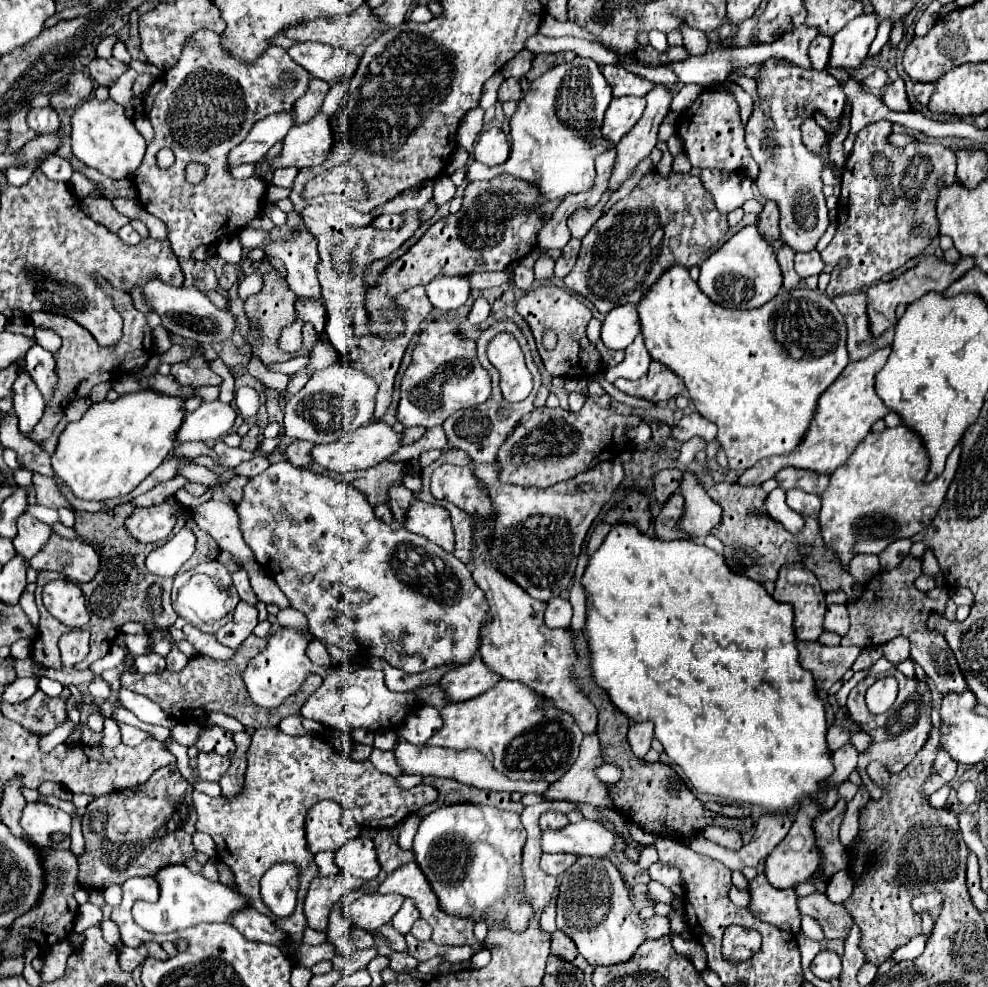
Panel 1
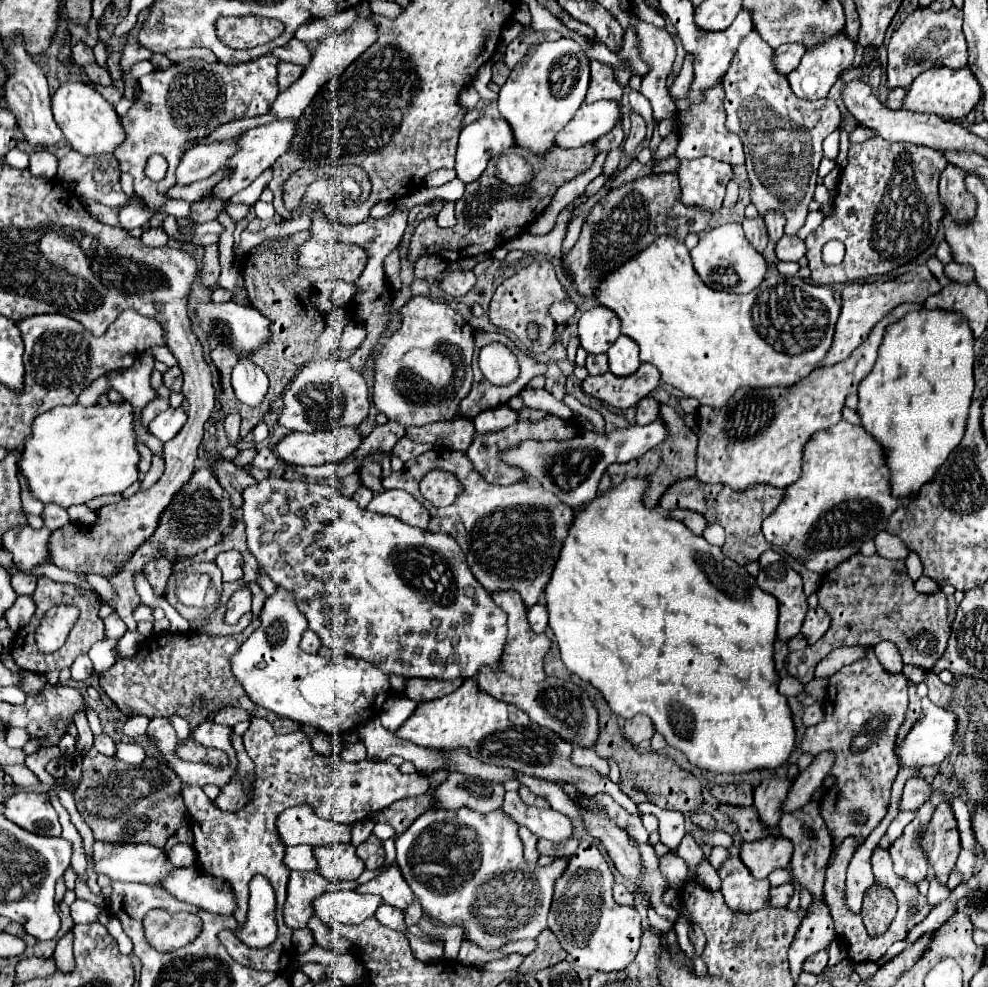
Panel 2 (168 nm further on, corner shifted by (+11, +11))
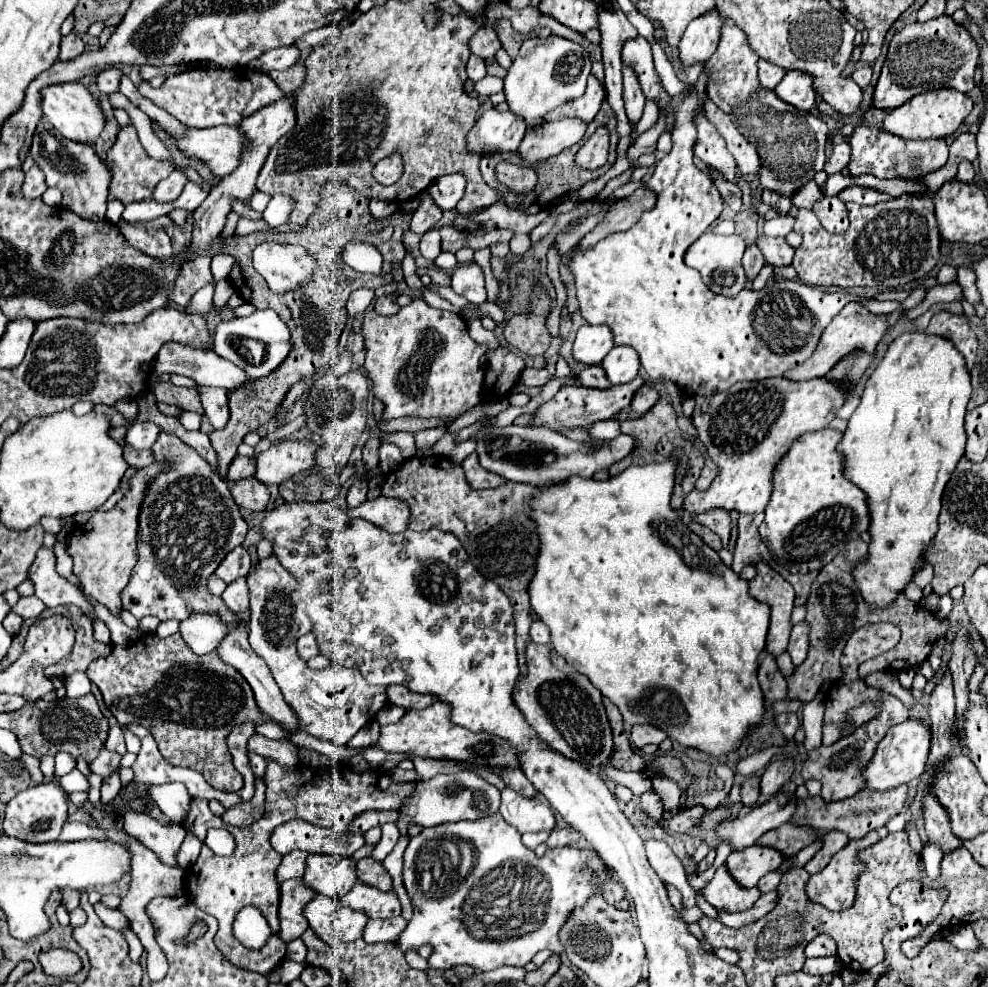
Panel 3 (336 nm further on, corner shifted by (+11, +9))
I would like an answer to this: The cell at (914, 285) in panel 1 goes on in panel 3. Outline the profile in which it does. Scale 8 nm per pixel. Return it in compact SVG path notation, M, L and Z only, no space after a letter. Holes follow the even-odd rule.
M852 301L848 303L838 315L836 319L824 329L824 335L820 337L820 343L814 351L814 355L804 361L800 367L788 371L786 379L792 381L808 381L812 377L824 377L828 375L828 371L834 369L834 365L838 361L842 361L846 355L850 353L858 353L858 351L866 351L872 353L878 345L878 341L882 339L884 331L888 329L888 313L870 313L860 301Z

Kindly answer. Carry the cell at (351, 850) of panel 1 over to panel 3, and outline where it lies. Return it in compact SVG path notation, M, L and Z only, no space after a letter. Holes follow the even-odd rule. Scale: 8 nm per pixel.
M308 855L306 859L304 883L320 895L342 897L356 881L356 861L352 857Z

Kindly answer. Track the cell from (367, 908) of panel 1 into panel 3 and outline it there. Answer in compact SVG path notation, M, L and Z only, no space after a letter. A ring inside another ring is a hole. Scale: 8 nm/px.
M316 895L304 907L304 917L316 935L328 945L334 941L360 939L368 923L368 915L364 915L364 911L348 909L340 903L338 897L332 899L324 895Z

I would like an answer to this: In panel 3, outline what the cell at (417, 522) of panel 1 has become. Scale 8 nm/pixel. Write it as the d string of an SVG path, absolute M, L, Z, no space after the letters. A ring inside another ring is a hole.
M376 497L372 501L364 501L356 509L348 509L348 515L362 517L370 523L376 523L378 527L386 529L388 533L400 533L408 529L410 523L410 507L408 503L392 497Z

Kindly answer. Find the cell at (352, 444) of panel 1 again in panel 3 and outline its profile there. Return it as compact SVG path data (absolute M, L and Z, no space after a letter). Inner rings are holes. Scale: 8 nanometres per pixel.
M300 439L276 441L256 457L256 479L264 485L280 485L294 473L316 465L316 443Z

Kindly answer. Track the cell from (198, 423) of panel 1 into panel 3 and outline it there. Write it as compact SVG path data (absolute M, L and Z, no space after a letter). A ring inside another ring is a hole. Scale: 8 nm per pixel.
M136 423L136 425L128 427L126 443L134 449L150 449L156 443L160 433L162 433L162 427L158 427L154 423Z

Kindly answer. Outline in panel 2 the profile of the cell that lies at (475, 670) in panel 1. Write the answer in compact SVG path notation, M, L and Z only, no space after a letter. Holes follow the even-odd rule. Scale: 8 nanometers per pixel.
M406 679L404 683L404 695L412 697L416 703L432 701L438 697L444 697L452 691L456 691L462 685L462 679L458 681L432 681L432 679Z

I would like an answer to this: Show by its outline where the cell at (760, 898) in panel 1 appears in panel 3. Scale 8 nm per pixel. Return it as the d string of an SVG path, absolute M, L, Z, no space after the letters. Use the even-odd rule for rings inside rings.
M726 865L718 867L714 879L704 887L704 897L710 905L722 907L726 911L746 911L750 909L756 899L760 897L760 889L744 889L736 883L736 879L730 875Z

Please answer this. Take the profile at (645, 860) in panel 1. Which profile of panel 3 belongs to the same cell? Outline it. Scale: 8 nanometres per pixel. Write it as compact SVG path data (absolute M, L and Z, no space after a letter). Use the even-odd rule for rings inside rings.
M655 775L651 778L653 790L660 796L664 812L662 818L667 820L679 812L679 799L682 791L672 780L667 777L658 777Z

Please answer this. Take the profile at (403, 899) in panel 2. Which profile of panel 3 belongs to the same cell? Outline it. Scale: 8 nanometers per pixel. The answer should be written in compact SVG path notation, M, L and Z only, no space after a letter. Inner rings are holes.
M356 883L344 897L340 897L340 903L350 909L362 909L372 919L398 917L402 909L394 891L380 891L364 883Z

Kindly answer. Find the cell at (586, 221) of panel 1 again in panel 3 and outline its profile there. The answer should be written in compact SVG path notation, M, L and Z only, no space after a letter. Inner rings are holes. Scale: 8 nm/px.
M646 101L646 105L644 105L644 115L642 115L642 119L634 125L632 139L636 139L638 135L642 135L642 133L648 131L650 127L654 127L656 121L658 121L658 103L656 103L656 101Z

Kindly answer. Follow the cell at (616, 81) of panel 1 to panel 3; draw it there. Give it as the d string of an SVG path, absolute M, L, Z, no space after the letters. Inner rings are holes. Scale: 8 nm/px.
M590 75L586 93L580 99L568 101L568 103L564 103L564 107L558 107L556 111L552 111L552 115L548 115L548 121L558 119L558 117L578 117L578 119L586 119L586 123L590 123L596 117L596 113L600 111L604 97L606 97L604 85L594 75Z

